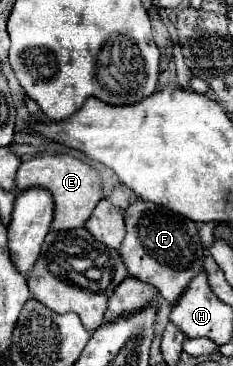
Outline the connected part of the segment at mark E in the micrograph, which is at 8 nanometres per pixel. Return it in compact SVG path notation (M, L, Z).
M46 155L46 157L36 157L36 159L22 163L16 175L16 191L22 193L32 187L42 187L52 193L54 197L52 229L54 231L82 227L86 219L90 217L94 205L104 197L98 171L70 155Z

